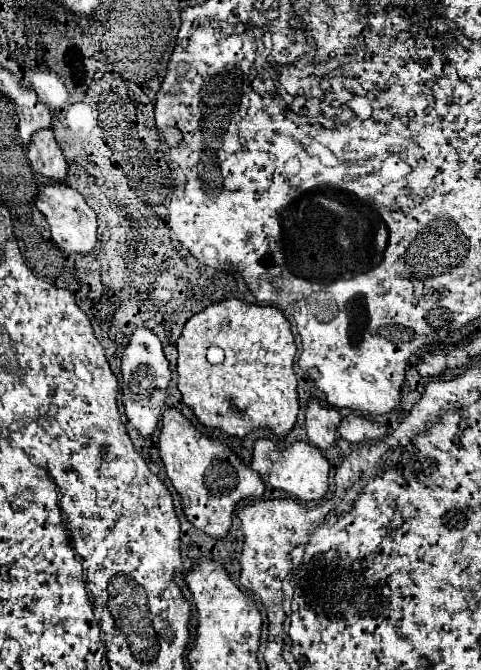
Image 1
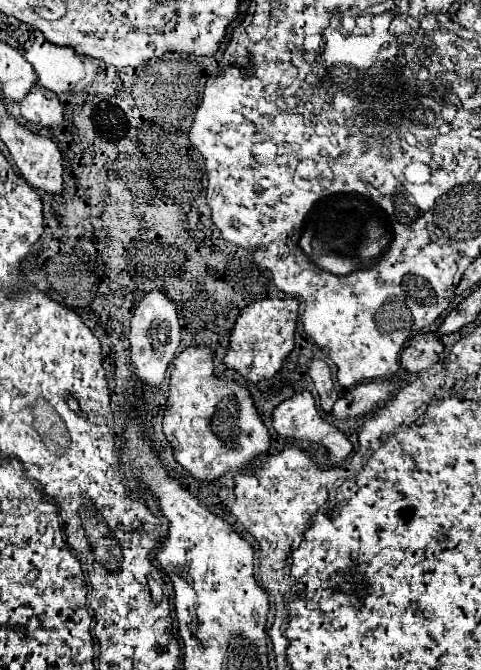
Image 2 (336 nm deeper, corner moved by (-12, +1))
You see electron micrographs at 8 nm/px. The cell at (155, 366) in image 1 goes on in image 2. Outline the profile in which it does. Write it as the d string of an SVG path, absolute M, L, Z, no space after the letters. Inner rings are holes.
M154 289L142 297L130 321L128 339L132 349L132 361L138 369L138 377L148 385L158 385L164 379L170 361L176 357L176 349L180 343L180 323L178 323L176 303L164 289Z

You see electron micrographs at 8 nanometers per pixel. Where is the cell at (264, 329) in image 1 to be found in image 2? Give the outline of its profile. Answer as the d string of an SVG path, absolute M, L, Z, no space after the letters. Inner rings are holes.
M262 299L252 303L244 313L240 313L232 337L230 337L230 349L224 357L224 363L232 369L236 369L244 379L258 383L262 379L274 377L286 355L294 349L294 329L298 319L298 299Z

